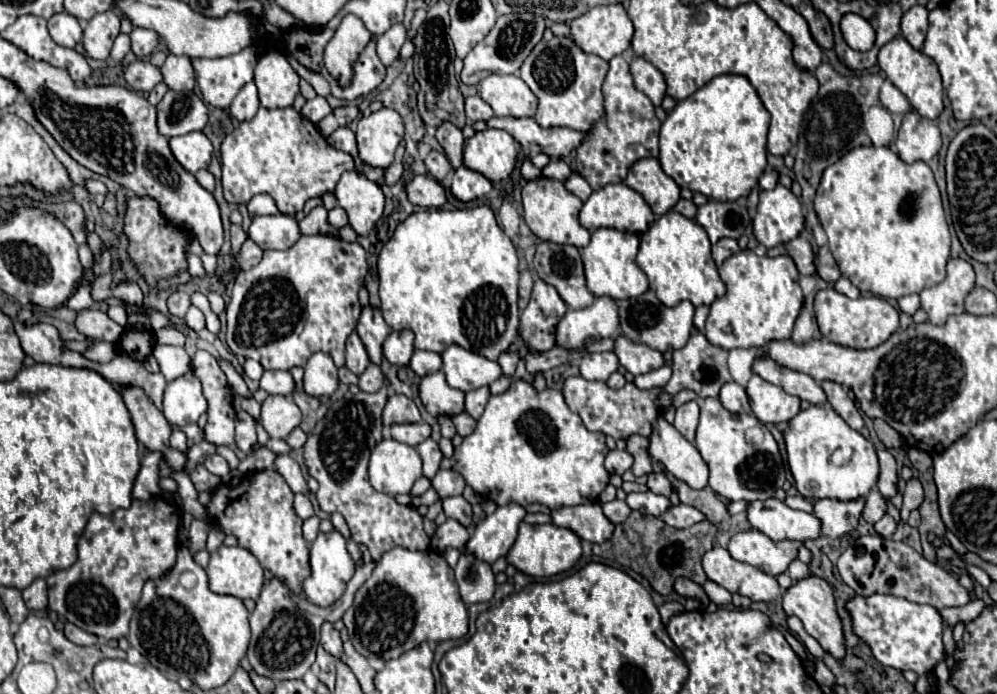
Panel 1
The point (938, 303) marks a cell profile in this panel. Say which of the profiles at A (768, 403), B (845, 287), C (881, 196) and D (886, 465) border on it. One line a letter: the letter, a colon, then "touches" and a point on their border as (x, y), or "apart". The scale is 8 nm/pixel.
A: apart
B: apart
C: touches (938, 282)
D: apart

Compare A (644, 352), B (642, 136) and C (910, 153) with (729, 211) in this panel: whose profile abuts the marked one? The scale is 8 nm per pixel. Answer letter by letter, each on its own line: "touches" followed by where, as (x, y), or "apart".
A: apart
B: apart
C: apart

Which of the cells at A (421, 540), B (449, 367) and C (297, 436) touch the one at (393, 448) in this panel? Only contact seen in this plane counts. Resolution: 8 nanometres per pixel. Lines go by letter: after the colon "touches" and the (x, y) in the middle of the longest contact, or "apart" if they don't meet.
A: touches (368, 473)
B: apart
C: apart

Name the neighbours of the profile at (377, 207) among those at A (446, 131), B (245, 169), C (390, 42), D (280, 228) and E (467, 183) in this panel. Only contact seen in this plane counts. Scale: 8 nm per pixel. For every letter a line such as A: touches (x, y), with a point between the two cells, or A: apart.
A: apart
B: touches (339, 178)
C: apart
D: apart
E: apart

